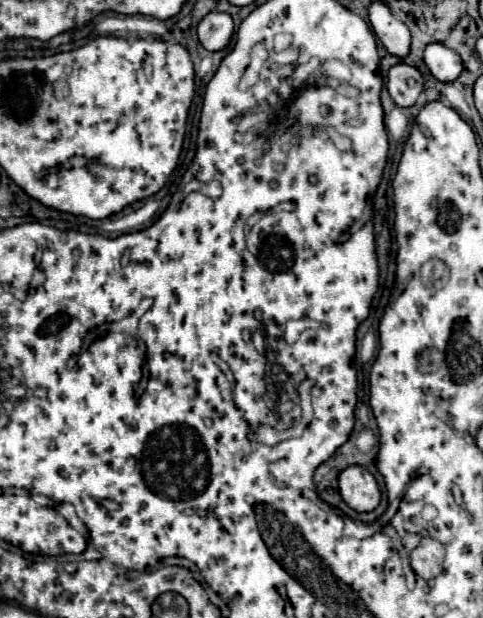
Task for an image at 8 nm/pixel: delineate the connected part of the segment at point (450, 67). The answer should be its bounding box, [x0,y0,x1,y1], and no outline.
[423,43,463,83]

